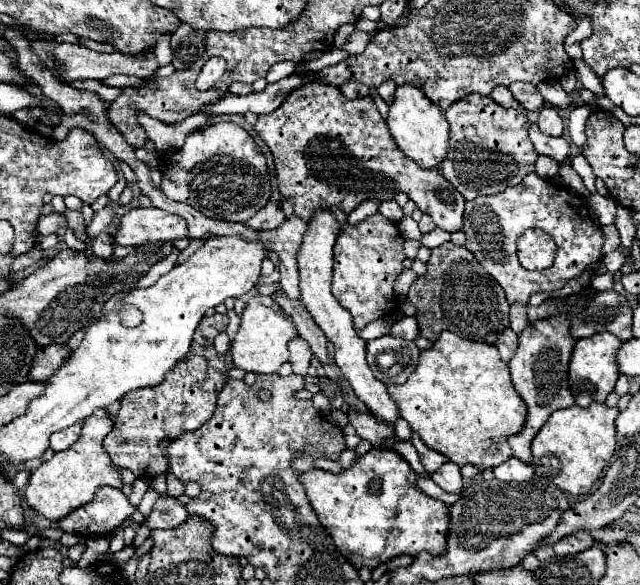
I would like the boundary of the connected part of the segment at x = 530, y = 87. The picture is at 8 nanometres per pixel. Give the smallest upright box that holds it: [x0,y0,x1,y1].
[510,82,544,112]

